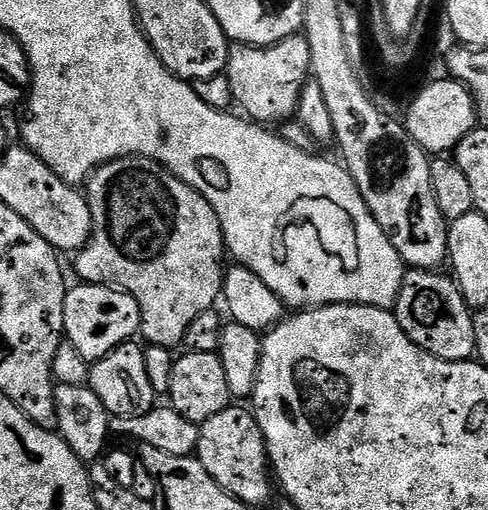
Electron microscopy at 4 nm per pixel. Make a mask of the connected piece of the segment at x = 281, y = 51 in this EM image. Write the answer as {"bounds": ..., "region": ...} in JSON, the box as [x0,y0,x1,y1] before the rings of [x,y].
{"bounds":[226,33,311,125],"region":[[[297,33],[270,47],[233,46],[228,53],[226,74],[235,106],[240,106],[239,110],[249,120],[261,125],[280,125],[295,116],[300,94],[310,78],[311,69],[310,45],[304,40],[303,34]]]}

